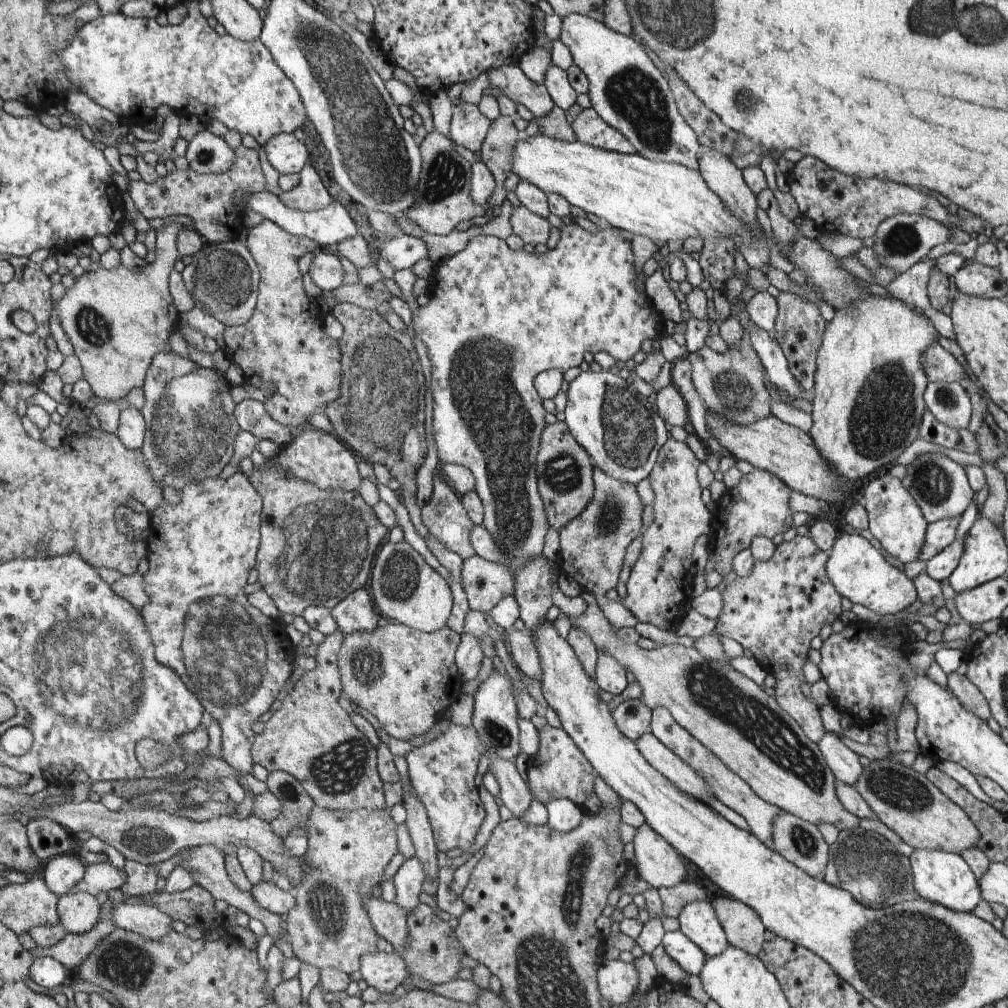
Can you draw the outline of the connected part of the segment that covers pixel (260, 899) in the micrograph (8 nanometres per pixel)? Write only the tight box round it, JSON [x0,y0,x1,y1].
[251,881,296,916]

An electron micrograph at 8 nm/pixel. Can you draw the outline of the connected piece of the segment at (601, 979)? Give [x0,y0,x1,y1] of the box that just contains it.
[598,959,639,1007]

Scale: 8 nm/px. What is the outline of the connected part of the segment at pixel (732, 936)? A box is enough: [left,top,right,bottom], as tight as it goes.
[712,896,766,957]

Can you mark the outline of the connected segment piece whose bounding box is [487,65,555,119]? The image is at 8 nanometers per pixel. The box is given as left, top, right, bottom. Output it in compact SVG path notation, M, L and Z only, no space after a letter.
M503 65L494 70L488 70L488 82L490 85L499 88L507 98L510 98L516 105L524 105L536 119L548 116L555 107L545 85L534 84L517 65Z

